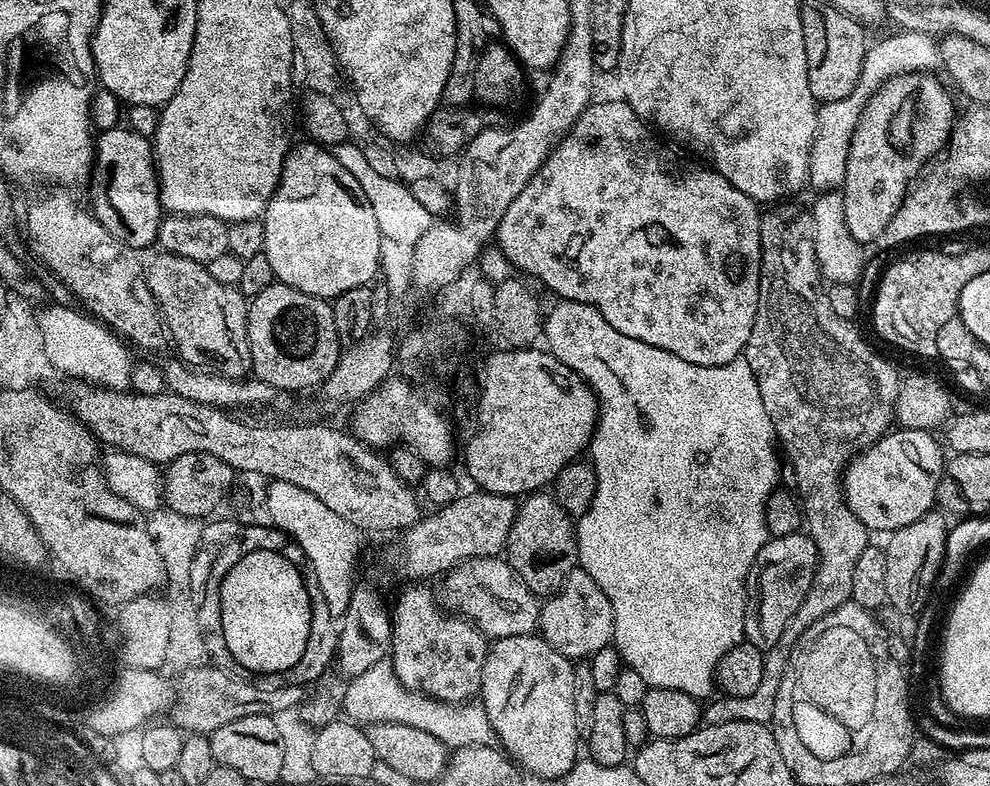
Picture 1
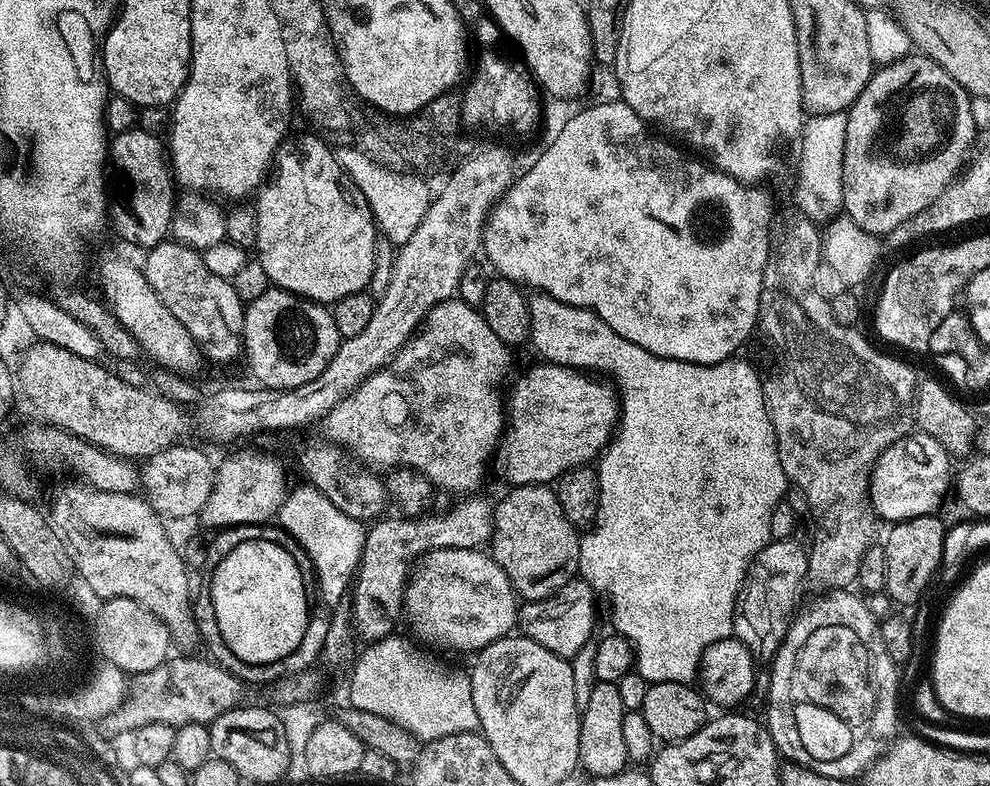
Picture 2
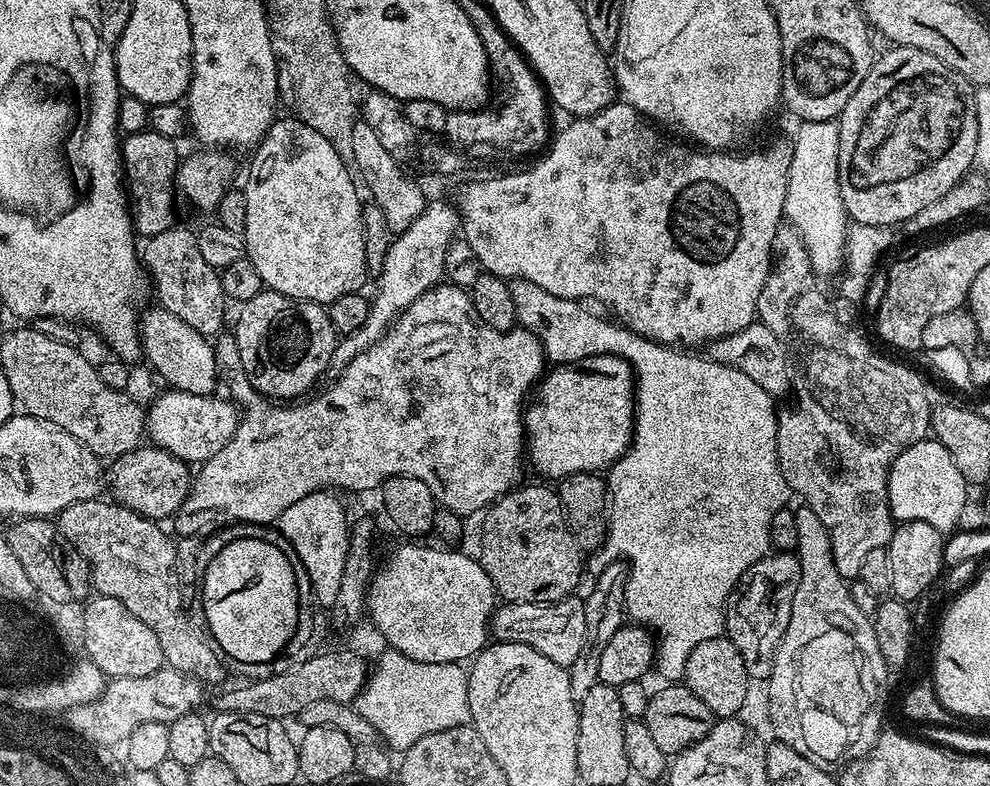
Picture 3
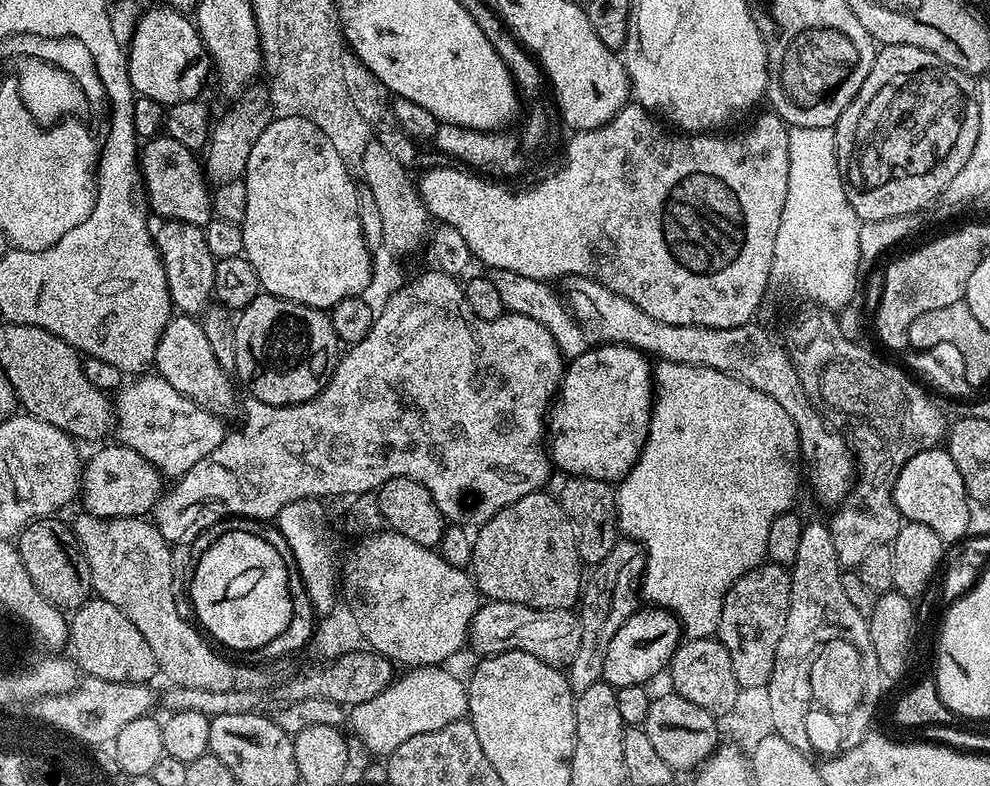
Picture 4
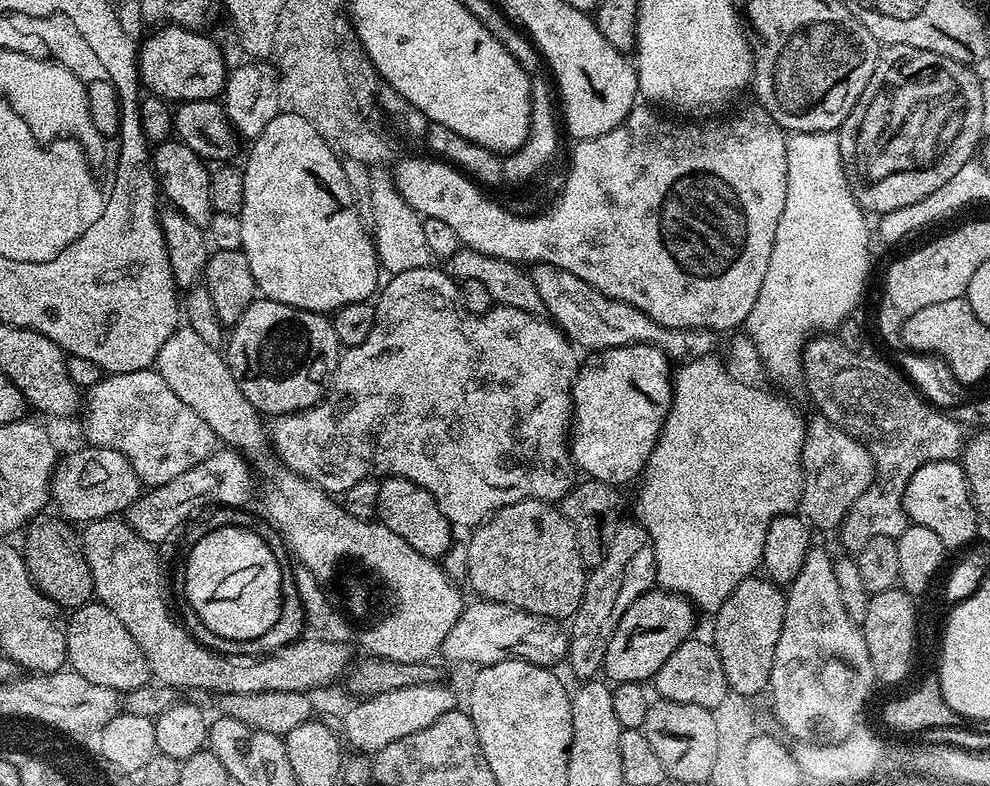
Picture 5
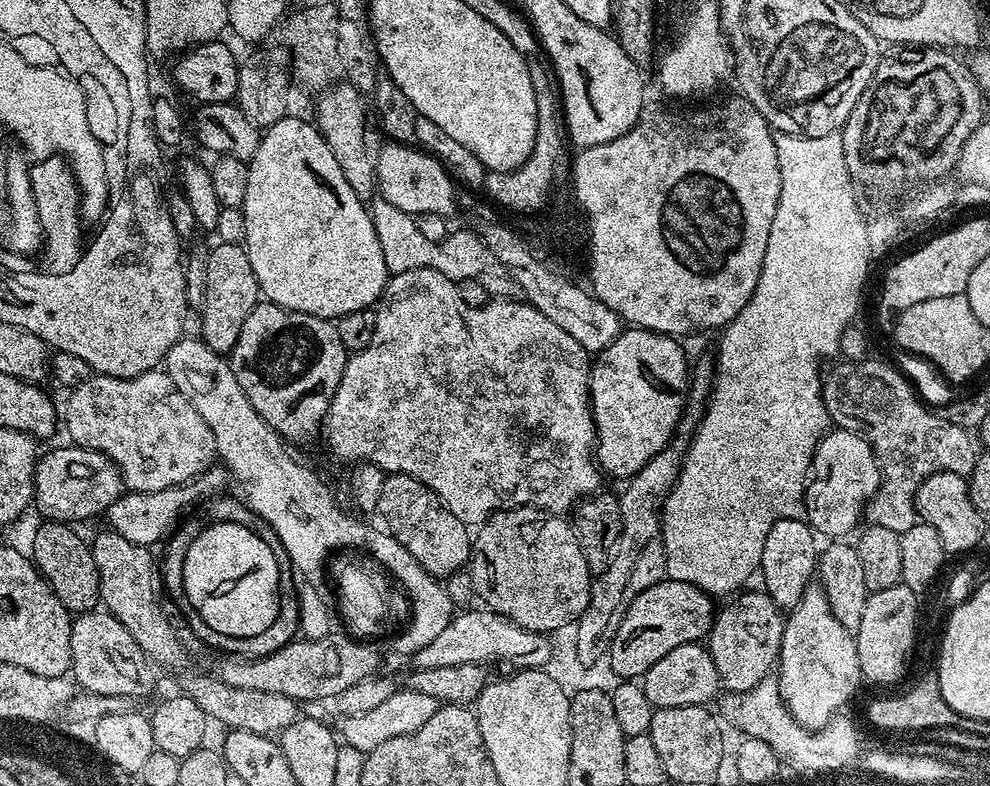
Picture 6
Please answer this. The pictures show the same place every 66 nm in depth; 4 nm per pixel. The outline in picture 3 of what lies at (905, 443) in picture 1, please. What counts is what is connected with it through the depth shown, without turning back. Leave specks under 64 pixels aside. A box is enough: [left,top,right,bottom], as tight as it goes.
[888,438,969,534]

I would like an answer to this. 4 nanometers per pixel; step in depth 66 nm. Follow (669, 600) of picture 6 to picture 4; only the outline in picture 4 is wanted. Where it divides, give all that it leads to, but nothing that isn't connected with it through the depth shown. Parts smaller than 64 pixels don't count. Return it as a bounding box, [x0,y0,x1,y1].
[602,606,682,689]

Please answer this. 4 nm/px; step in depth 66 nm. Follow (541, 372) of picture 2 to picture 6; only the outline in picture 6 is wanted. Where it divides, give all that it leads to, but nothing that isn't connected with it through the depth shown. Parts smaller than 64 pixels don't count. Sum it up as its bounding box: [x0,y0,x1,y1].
[588,326,690,482]

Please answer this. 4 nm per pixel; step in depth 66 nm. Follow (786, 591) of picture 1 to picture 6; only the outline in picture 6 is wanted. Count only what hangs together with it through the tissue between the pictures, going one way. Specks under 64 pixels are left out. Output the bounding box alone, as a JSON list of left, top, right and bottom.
[706,592,785,693]

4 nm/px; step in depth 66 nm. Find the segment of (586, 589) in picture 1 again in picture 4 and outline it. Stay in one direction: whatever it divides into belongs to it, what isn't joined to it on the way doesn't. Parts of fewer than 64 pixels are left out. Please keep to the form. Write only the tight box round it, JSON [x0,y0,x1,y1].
[468,600,581,669]

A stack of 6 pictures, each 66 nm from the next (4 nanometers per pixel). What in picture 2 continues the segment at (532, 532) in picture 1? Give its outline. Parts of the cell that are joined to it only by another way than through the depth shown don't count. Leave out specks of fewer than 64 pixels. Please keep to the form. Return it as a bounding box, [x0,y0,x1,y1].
[490,484,580,602]

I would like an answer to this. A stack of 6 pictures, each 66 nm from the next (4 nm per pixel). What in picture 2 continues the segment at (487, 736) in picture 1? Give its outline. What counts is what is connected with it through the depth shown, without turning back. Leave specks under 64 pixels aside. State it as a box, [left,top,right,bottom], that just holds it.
[347,635,480,742]

